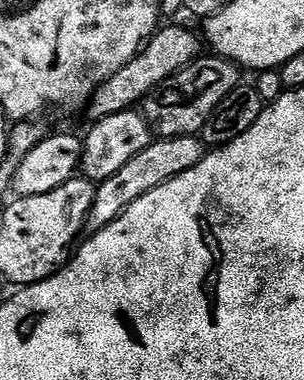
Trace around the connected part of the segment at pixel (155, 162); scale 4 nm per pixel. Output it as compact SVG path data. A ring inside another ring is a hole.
M197 136L159 137L151 140L150 145L144 151L140 151L140 155L128 159L128 163L124 163L124 167L120 167L116 175L112 175L95 188L88 222L89 232L99 233L101 229L108 227L108 223L115 221L129 205L136 203L140 195L148 195L148 191L160 187L160 183L168 183L168 179L184 175L184 171L196 167L196 163L200 163L200 159L206 156L207 152L207 146L203 145Z

